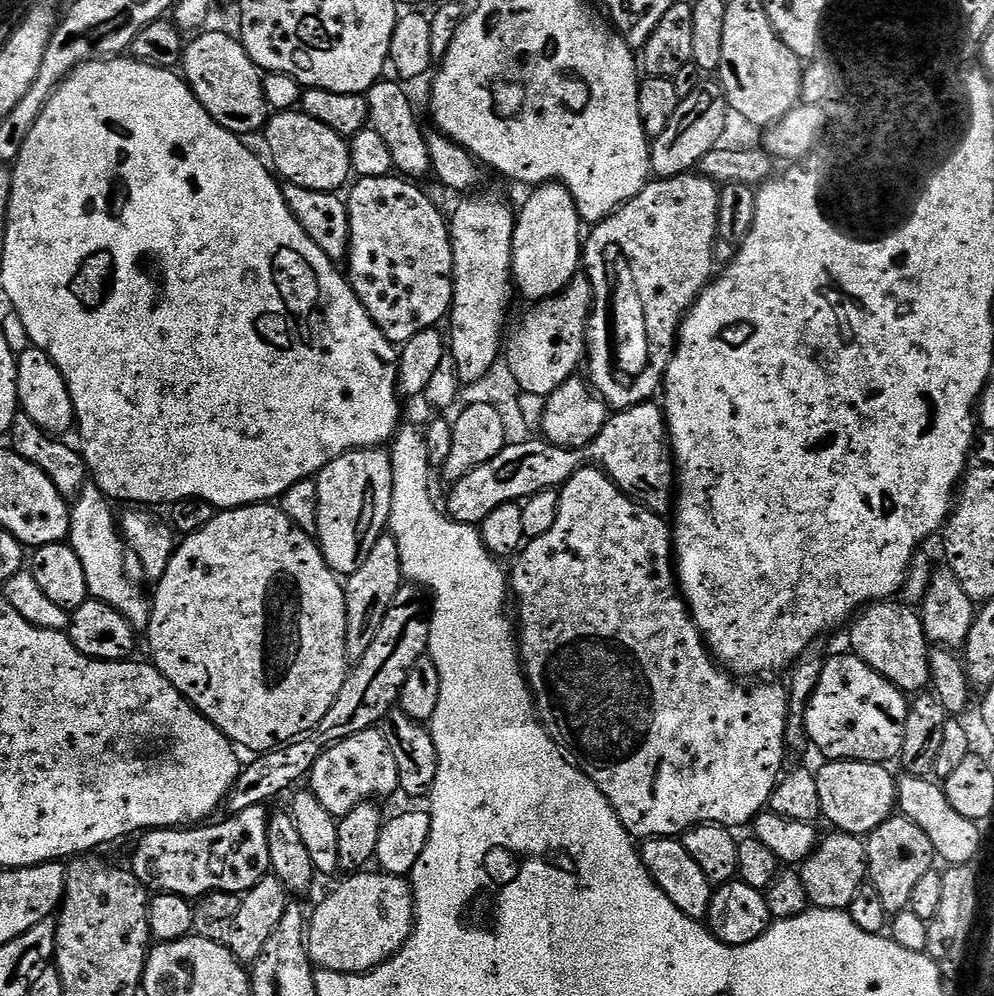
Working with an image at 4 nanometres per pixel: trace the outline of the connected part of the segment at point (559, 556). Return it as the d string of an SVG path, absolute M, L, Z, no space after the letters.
M585 466L579 468L574 475L559 489L560 505L558 506L558 518L554 518L554 526L550 526L550 530L546 530L546 534L541 536L533 536L525 543L522 551L519 553L518 559L515 561L516 569L510 572L510 592L514 597L514 604L520 607L520 624L518 620L518 647L520 649L520 659L524 669L525 676L528 677L528 687L532 689L533 697L536 701L536 711L539 715L541 724L548 732L561 752L576 765L580 771L585 772L594 782L594 786L598 786L598 790L602 790L602 794L610 802L610 806L618 814L618 818L622 822L625 830L633 836L637 841L643 842L653 839L657 836L670 836L673 838L683 837L684 833L690 828L696 828L700 824L721 824L722 827L729 830L736 830L739 824L751 825L761 812L769 807L772 799L772 792L782 779L784 768L784 750L786 751L785 736L787 734L788 696L789 689L783 684L764 684L768 682L756 682L752 689L747 692L743 688L741 681L733 676L731 672L725 670L714 659L711 652L708 651L707 644L704 643L704 636L698 630L698 626L692 621L692 613L688 611L688 604L685 602L680 590L680 585L676 579L676 570L674 567L674 532L664 521L663 515L651 512L649 508L645 508L643 504L635 501L632 497L615 484L615 482L605 474L602 468L595 466Z

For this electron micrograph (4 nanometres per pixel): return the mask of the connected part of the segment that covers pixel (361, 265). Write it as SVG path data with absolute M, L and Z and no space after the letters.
M393 174L382 178L359 178L355 183L351 185L352 197L346 200L350 218L346 279L378 330L382 330L391 344L403 346L410 338L414 338L414 334L437 327L452 307L450 224L439 212L437 201L432 201L416 185L419 183L411 179Z

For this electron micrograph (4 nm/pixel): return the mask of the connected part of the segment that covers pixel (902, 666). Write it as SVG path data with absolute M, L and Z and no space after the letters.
M877 602L869 604L851 621L851 651L866 666L870 666L882 678L895 684L905 694L916 694L930 684L930 643L924 633L921 613L907 603Z

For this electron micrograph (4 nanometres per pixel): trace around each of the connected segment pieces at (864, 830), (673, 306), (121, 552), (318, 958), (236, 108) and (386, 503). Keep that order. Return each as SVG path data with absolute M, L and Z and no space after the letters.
M828 760L816 772L818 782L818 799L822 801L822 816L832 823L837 832L849 832L851 836L867 837L882 822L886 822L897 811L896 798L897 777L888 773L882 764L867 764L864 760Z
M699 174L656 178L645 184L633 200L595 225L589 236L587 233L582 260L585 265L596 265L586 272L594 297L587 326L586 376L609 409L649 403L655 397L652 395L661 391L666 370L676 355L680 326L718 268L715 244L720 191L717 184Z
M91 480L84 484L82 494L72 504L71 530L69 532L68 543L71 545L75 554L82 561L82 568L86 575L86 584L89 595L98 601L108 604L110 607L120 611L135 631L145 631L151 616L151 601L145 596L142 589L134 584L127 572L126 562L128 563L128 551L123 540L123 535L119 530L119 521L116 513L114 514L113 505L104 492Z
M361 870L355 874L344 878L344 881L321 902L316 908L316 913L311 913L306 924L306 943L308 946L308 956L312 959L313 965L317 969L325 972L346 972L349 974L363 974L372 971L380 964L385 964L390 957L398 950L402 950L404 943L410 938L413 928L416 926L416 900L412 896L412 885L403 876L388 876L379 870Z
M201 31L192 38L197 40L187 41L183 49L183 79L188 81L188 87L214 118L214 122L241 138L248 138L251 132L259 133L263 129L270 115L268 104L264 101L261 69L256 67L235 35L227 36L224 32L208 31Z
M361 448L332 460L318 474L318 522L315 539L326 566L347 578L366 562L374 542L385 535L392 497L392 458L387 451Z

